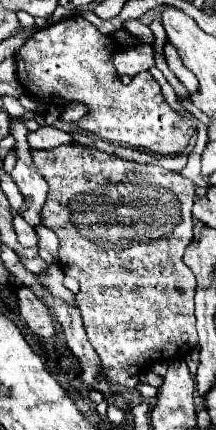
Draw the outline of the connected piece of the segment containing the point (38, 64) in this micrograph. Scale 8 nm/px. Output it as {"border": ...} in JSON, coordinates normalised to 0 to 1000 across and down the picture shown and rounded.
{"border":[[[315,40],[296,44],[296,86],[287,53],[269,49],[250,63],[167,72],[167,81],[102,105],[74,123],[83,193],[148,226],[204,230],[204,240],[231,244],[306,244],[324,235],[407,244],[407,267],[380,272],[352,295],[435,309],[454,323],[583,333],[593,342],[750,360],[843,356],[907,295],[769,240],[741,198],[694,170],[630,174],[611,193],[565,198],[509,147],[528,119],[537,95],[519,86],[472,81],[389,40]]]}

